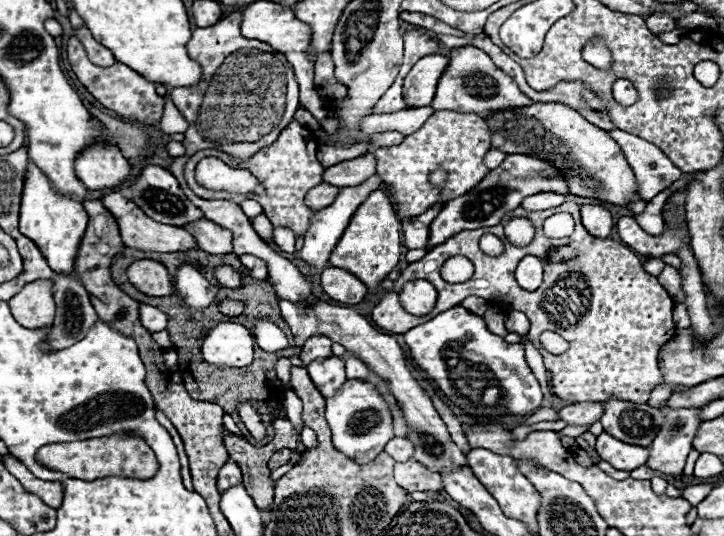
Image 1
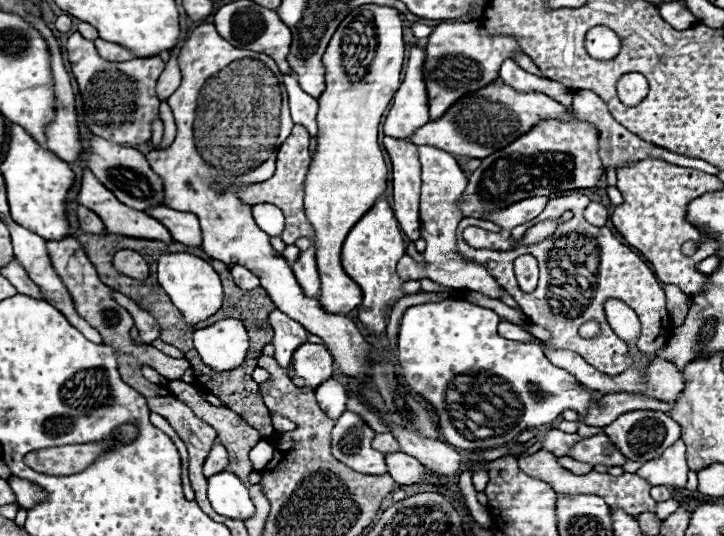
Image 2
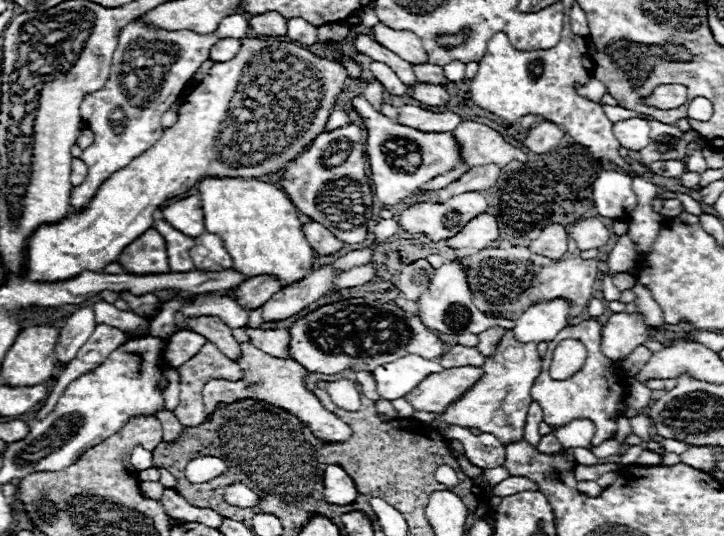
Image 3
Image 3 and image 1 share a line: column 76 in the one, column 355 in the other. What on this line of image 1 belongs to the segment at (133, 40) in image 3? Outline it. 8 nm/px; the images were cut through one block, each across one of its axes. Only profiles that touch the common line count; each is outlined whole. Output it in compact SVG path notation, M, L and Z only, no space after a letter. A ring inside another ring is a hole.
M372 176L372 178L368 178L364 184L350 186L350 188L342 188L342 190L338 192L336 200L334 200L330 206L318 210L318 216L314 216L310 228L308 228L306 234L304 234L304 246L302 246L302 250L300 250L302 260L308 262L308 264L314 266L314 268L324 268L326 262L328 262L328 256L330 256L332 248L336 246L336 242L338 242L340 236L344 234L344 230L346 230L346 226L348 226L352 214L354 214L356 208L368 198L370 192L374 192L374 190L380 188L380 184L382 184L382 180L380 180L378 176Z

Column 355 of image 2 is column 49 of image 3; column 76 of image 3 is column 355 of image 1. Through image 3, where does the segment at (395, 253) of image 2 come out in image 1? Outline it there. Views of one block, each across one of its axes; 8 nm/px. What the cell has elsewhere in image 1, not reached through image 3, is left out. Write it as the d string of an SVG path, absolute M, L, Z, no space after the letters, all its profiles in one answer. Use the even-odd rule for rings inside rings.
M374 190L362 206L354 212L348 228L344 230L342 238L334 246L330 254L330 264L336 268L350 270L356 274L370 292L376 292L378 284L382 278L386 278L392 268L398 264L402 254L402 244L400 244L400 220L396 216L394 204L382 190Z

